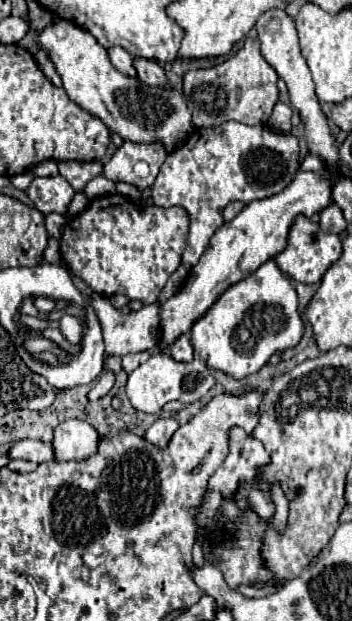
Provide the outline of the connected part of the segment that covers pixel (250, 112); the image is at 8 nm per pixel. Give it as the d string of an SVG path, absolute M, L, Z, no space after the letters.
M248 37L242 49L228 61L214 65L212 69L194 69L184 75L184 97L192 111L192 123L196 127L222 125L228 119L244 125L264 125L278 103L278 73L266 63L260 53L260 41Z

